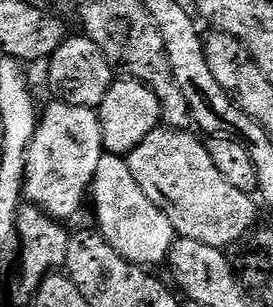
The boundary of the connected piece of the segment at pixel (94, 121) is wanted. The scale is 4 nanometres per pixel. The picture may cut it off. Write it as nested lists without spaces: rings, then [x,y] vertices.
[[[53,102],[49,109],[40,113],[37,129],[33,135],[33,141],[29,147],[29,153],[25,159],[25,186],[23,189],[23,196],[28,203],[37,204],[45,212],[50,212],[52,216],[57,217],[62,222],[69,222],[69,219],[76,214],[81,208],[81,203],[86,203],[87,197],[90,195],[93,187],[93,179],[95,178],[95,169],[99,167],[99,158],[103,154],[103,134],[101,133],[101,118],[100,115],[92,108],[84,108],[83,106],[75,106],[64,104],[62,102]]]

